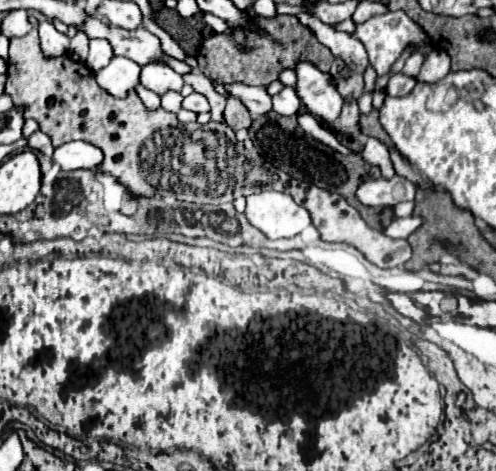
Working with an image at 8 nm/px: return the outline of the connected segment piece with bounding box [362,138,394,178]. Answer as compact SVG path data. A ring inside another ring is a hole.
M368 138L368 146L362 150L362 156L364 156L366 162L370 162L370 164L374 164L374 166L380 166L384 178L392 178L392 176L394 176L394 166L392 166L392 162L390 162L388 148L386 148L380 140Z

